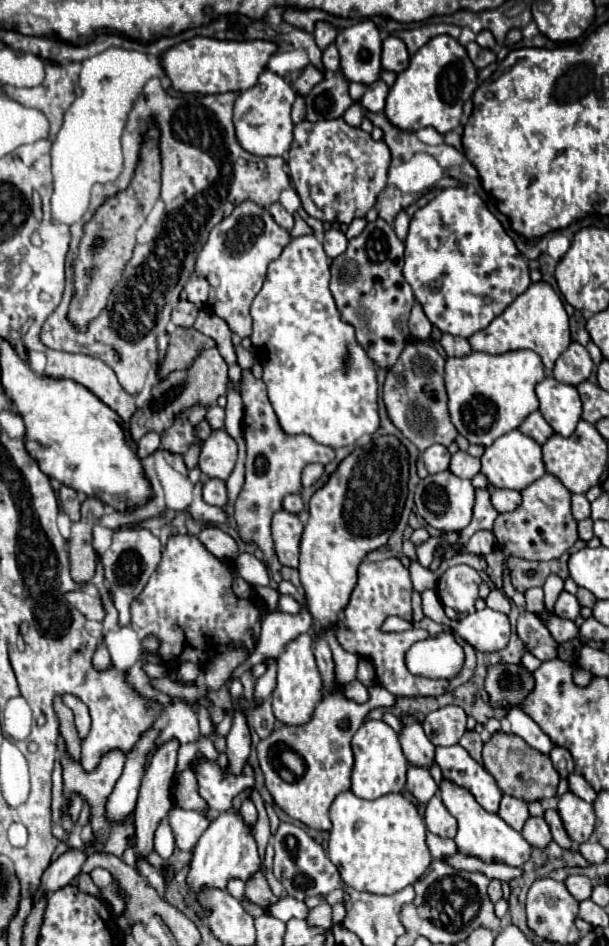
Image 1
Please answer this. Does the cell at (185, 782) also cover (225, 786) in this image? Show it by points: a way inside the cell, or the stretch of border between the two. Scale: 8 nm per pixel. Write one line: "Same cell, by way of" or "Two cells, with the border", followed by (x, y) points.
Two cells, with the border (190, 767), (191, 770), (195, 771), (200, 795), (210, 806), (211, 812), (218, 815)

